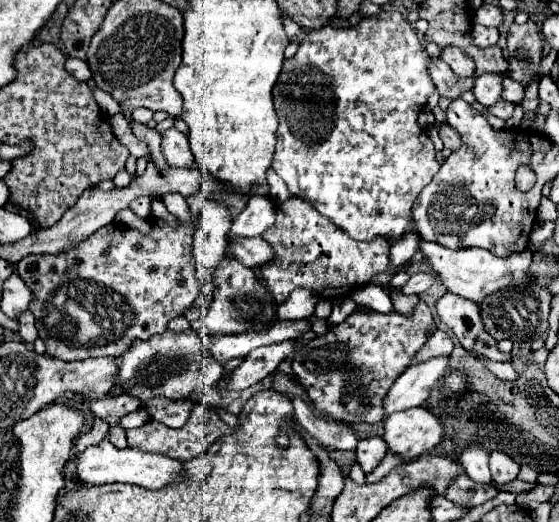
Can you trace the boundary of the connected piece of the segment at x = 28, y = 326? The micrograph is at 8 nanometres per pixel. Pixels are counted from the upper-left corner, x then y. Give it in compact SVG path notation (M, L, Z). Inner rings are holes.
M28 309L28 311L24 311L24 315L20 315L20 319L16 319L18 321L18 333L20 333L20 337L28 343L28 345L32 345L34 341L36 341L36 327L32 325L32 311Z

